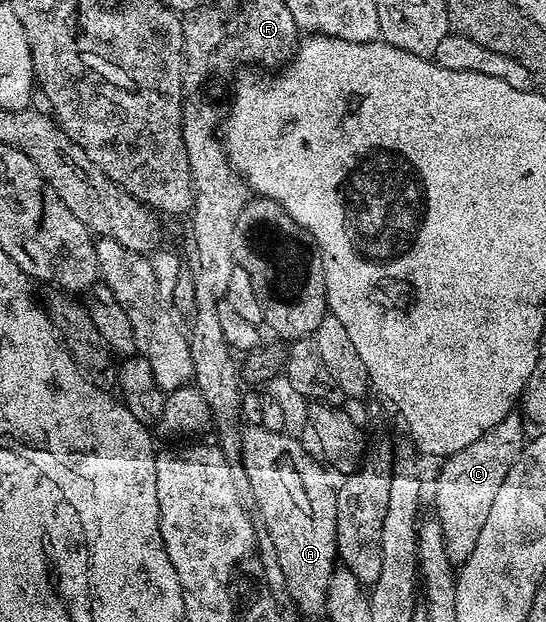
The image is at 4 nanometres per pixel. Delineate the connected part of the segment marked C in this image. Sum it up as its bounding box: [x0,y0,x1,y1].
[435,414,526,566]

